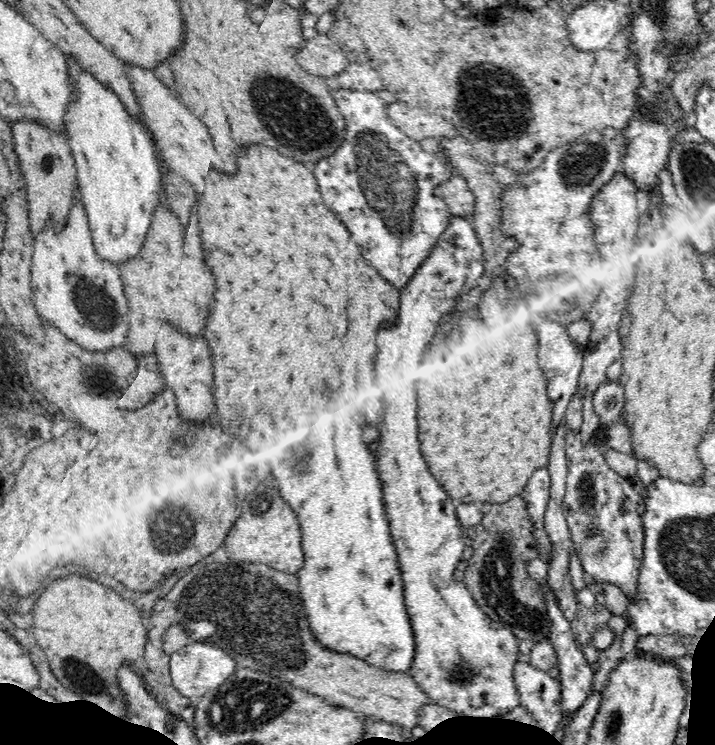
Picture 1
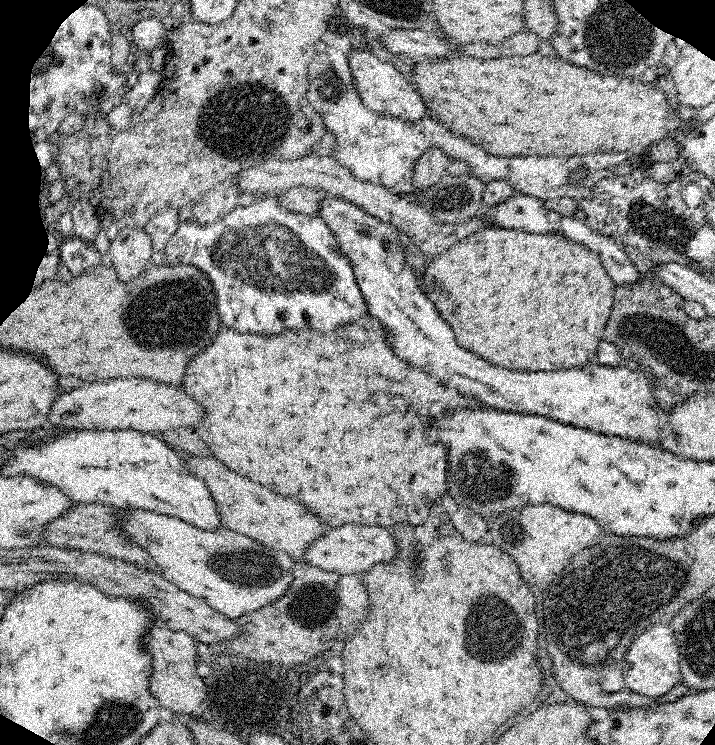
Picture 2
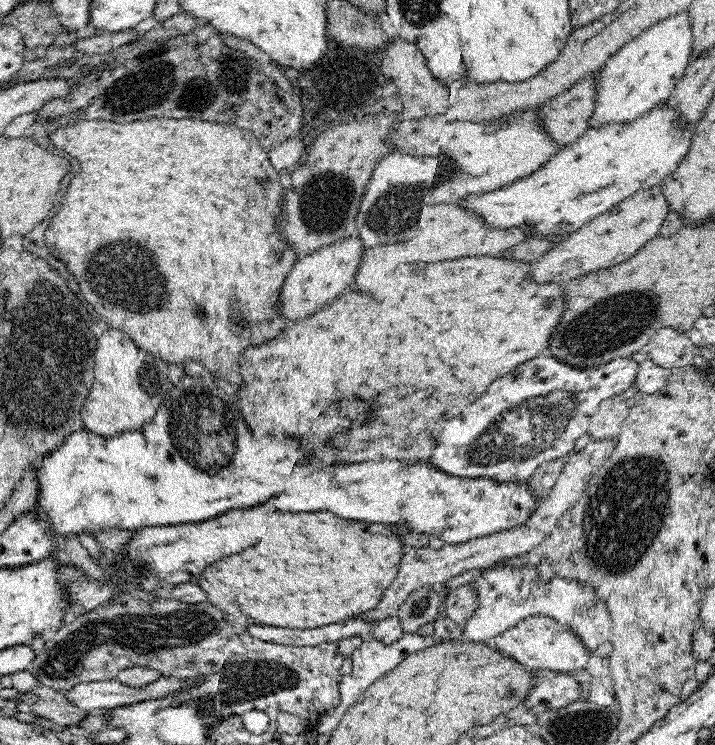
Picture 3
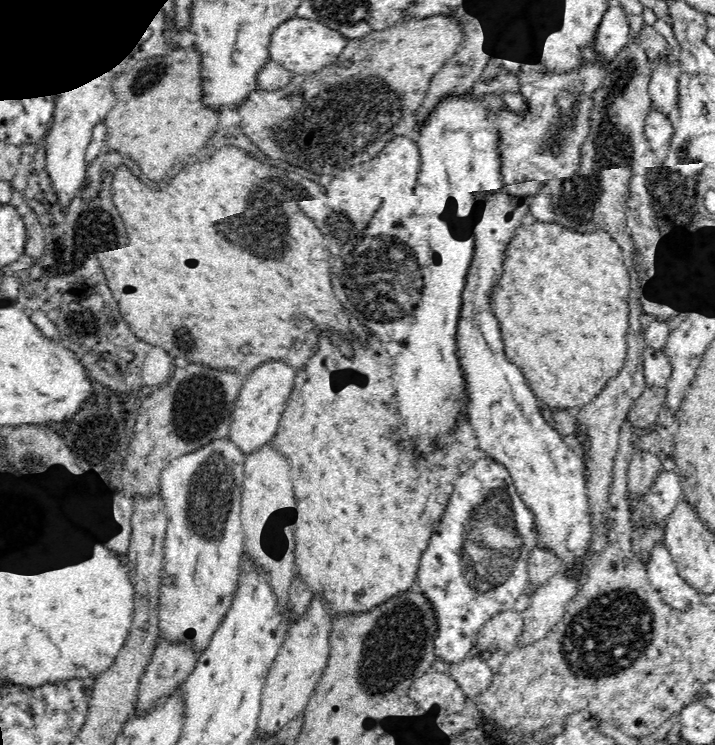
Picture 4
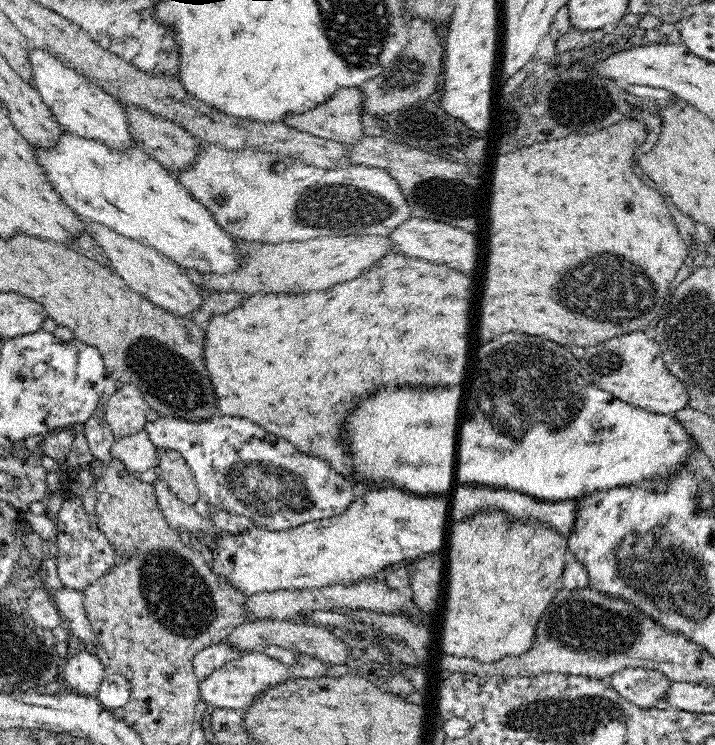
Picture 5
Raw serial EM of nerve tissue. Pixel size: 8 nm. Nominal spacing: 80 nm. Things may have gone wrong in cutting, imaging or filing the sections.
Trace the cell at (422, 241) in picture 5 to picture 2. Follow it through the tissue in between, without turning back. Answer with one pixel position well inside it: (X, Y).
(348, 548)

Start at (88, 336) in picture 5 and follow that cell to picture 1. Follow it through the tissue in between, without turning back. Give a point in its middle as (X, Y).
(227, 79)

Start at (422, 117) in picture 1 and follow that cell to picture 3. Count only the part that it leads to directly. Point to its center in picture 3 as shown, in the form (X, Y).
(606, 423)

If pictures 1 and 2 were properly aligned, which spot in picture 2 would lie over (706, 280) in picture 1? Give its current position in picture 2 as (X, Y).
(498, 64)

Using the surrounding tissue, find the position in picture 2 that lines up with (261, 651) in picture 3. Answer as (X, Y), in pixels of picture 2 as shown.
(634, 249)

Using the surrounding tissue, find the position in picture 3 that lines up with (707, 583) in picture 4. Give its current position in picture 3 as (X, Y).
(589, 652)

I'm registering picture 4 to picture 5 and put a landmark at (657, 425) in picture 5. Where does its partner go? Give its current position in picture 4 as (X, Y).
(434, 155)

